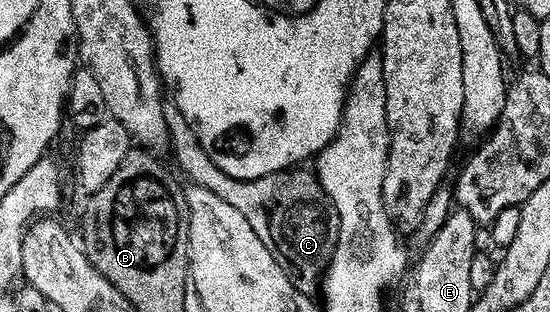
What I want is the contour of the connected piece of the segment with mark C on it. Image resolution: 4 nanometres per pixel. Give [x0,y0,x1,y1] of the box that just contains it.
[165,104,343,295]

